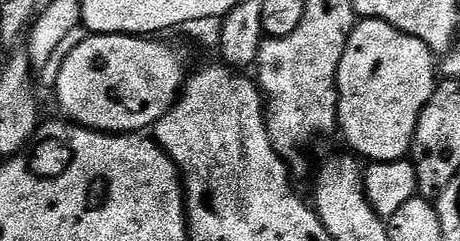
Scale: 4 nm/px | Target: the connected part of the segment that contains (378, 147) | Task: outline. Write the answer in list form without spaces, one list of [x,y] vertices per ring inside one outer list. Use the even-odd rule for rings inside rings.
[[[364,18],[357,23],[346,42],[346,54],[342,54],[336,79],[336,89],[340,95],[338,128],[341,133],[344,131],[349,146],[353,148],[349,149],[357,157],[368,162],[403,160],[411,153],[418,118],[438,83],[438,68],[432,65],[432,59],[432,49],[418,38],[390,26],[385,20]]]

